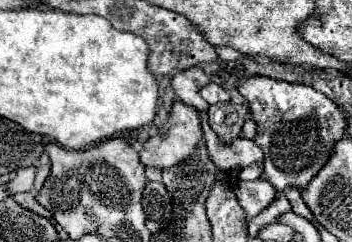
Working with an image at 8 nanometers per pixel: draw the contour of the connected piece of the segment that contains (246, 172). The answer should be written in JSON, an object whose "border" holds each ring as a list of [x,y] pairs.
{"border":[[[253,163],[239,173],[239,181],[253,181],[263,175],[263,163]]]}

